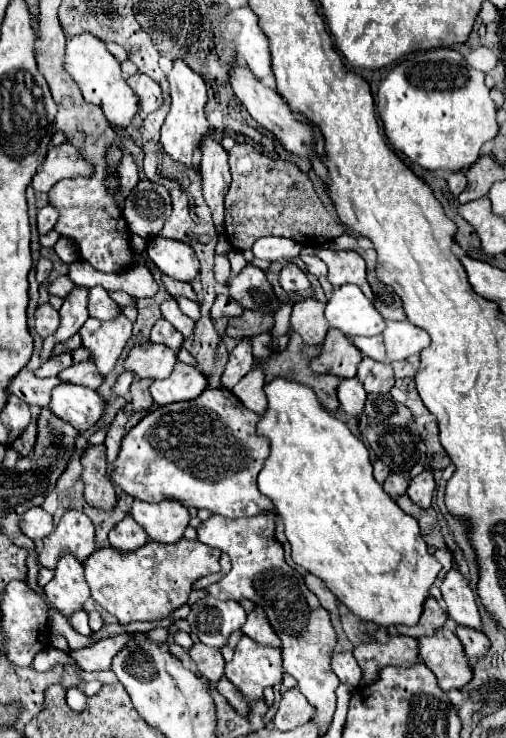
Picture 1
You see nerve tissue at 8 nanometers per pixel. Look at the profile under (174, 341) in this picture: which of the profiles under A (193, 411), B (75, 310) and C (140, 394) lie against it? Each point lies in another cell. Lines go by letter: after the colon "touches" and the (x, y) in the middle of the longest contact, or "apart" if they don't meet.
A: apart
B: apart
C: apart

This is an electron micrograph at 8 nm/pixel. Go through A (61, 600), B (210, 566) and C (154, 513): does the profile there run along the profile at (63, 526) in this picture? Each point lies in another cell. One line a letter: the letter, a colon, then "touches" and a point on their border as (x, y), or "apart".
A: touches (65, 554)
B: touches (90, 555)
C: apart

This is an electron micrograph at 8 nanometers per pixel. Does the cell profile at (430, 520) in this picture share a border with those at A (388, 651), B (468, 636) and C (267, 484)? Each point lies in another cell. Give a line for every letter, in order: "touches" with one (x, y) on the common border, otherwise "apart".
A: apart
B: apart
C: touches (414, 518)

